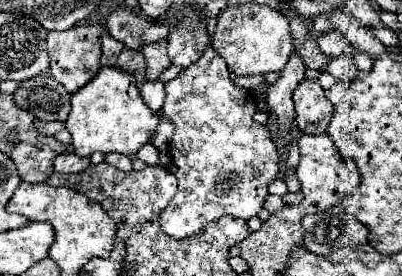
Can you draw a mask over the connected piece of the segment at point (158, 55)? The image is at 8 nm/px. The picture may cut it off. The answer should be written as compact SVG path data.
M159 40L153 44L143 44L139 48L145 56L147 62L147 72L145 72L145 80L159 80L161 72L165 72L173 62L167 56L167 40Z

